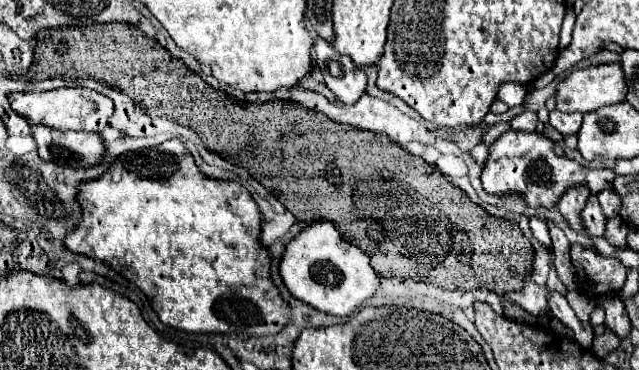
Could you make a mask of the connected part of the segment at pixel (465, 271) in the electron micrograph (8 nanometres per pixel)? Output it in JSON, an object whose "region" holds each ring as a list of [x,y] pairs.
{"region":[[[104,23],[94,27],[42,29],[36,35],[34,61],[30,65],[28,79],[40,81],[52,77],[100,81],[124,91],[140,109],[144,109],[144,113],[166,117],[178,125],[194,129],[206,149],[248,169],[250,175],[262,183],[298,221],[304,221],[306,225],[332,221],[344,239],[354,241],[370,255],[370,265],[374,269],[380,269],[384,253],[404,253],[404,245],[420,249],[424,241],[440,241],[440,221],[448,221],[448,225],[456,225],[456,229],[448,229],[448,241],[440,241],[440,245],[428,253],[428,257],[432,257],[428,265],[416,265],[418,281],[430,281],[446,291],[490,289],[502,295],[520,291],[524,277],[530,273],[534,251],[520,227],[514,221],[494,217],[484,207],[476,205],[460,187],[452,185],[438,167],[410,155],[384,135],[328,121],[328,117],[322,117],[312,109],[302,109],[302,105],[280,99],[252,103],[214,89],[196,71],[186,67],[182,59],[172,57],[164,47],[160,47],[156,39],[142,35],[138,27],[128,23]]]}

